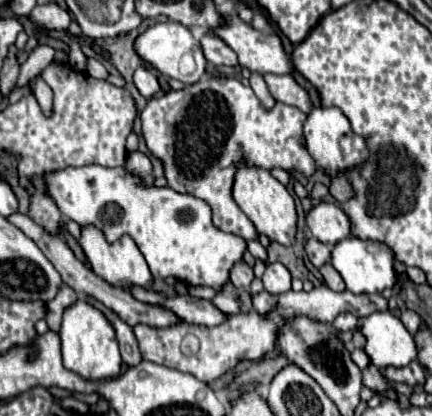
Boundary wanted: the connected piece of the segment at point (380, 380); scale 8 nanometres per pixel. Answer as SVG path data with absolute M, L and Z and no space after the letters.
M368 365L366 369L362 369L362 383L364 383L364 387L368 387L372 391L388 389L388 381L382 377L382 371L374 365Z

